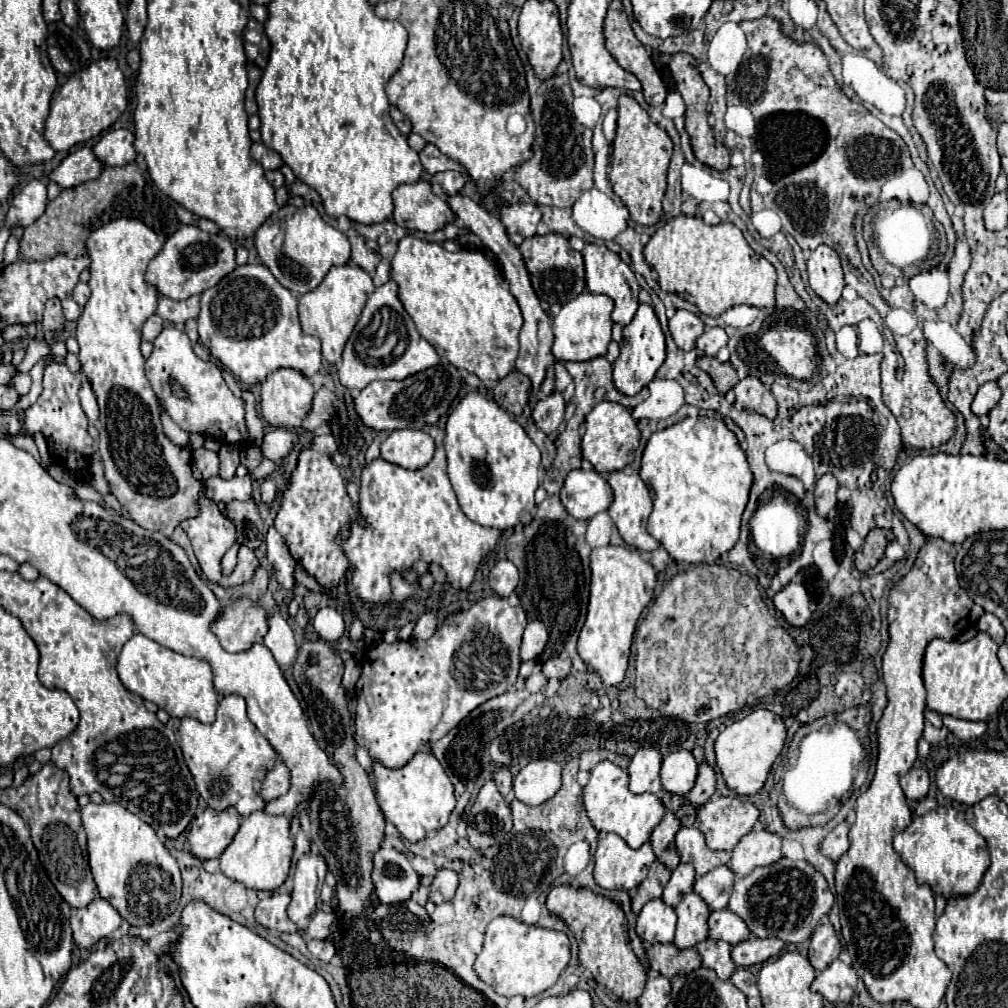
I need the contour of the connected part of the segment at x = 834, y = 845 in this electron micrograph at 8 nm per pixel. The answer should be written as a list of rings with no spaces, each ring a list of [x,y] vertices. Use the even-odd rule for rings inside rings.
[[[842,821],[822,841],[822,853],[826,857],[830,857],[832,861],[838,861],[848,851],[848,845],[850,845],[848,843],[848,829],[850,829],[850,825],[846,821]]]

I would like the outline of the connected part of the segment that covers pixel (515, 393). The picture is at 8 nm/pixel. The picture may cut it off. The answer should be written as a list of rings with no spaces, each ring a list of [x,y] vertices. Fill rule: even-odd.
[[[512,371],[508,373],[508,377],[504,377],[496,387],[494,387],[494,401],[504,407],[508,413],[512,415],[522,415],[524,407],[528,405],[532,393],[532,381],[528,381],[528,377],[520,371]]]

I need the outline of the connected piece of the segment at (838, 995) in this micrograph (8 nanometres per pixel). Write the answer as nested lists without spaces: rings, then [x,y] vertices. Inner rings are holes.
[[[836,959],[822,973],[816,975],[816,979],[812,981],[812,991],[820,993],[824,999],[832,1003],[850,1003],[853,994],[856,993],[856,983],[856,971],[850,965]]]

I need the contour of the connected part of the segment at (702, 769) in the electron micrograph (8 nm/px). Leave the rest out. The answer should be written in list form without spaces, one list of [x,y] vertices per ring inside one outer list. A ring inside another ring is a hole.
[[[702,763],[698,767],[698,777],[696,777],[696,785],[692,787],[692,791],[686,795],[686,799],[694,805],[694,807],[700,807],[704,805],[712,793],[714,793],[714,785],[716,785],[716,775],[712,771],[710,765]]]

